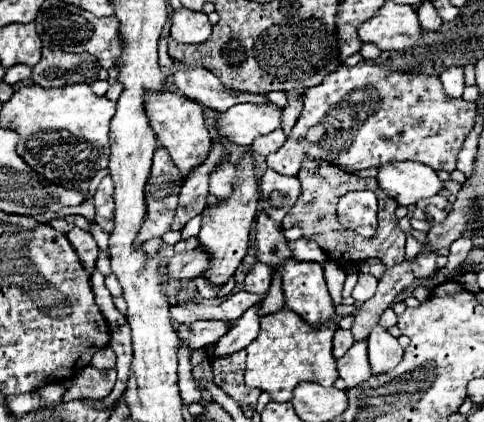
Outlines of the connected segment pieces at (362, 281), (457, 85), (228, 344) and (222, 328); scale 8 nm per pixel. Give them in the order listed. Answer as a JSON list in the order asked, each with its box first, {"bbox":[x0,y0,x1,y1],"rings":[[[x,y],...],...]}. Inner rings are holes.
[{"bbox":[352,273,378,303],"rings":[[[360,273],[360,275],[358,275],[358,283],[356,283],[354,291],[352,291],[352,297],[354,297],[356,301],[364,303],[366,299],[370,299],[370,297],[376,293],[376,285],[378,285],[376,277],[372,277],[370,273]]]},{"bbox":[440,67,464,97],"rings":[[[448,67],[442,75],[440,75],[440,81],[444,85],[444,91],[446,95],[450,97],[462,97],[462,91],[464,91],[464,67]]]},{"bbox":[214,305,260,357],"rings":[[[254,305],[252,309],[248,309],[238,319],[238,323],[216,343],[214,357],[228,357],[228,355],[232,355],[236,351],[246,349],[246,345],[256,339],[256,335],[258,335],[258,321],[260,321],[258,309],[260,309],[260,305]]]},{"bbox":[176,321,226,349],"rings":[[[194,321],[188,325],[180,325],[176,333],[180,337],[180,347],[186,345],[188,349],[202,349],[206,345],[214,345],[226,333],[226,323],[224,321]]]}]

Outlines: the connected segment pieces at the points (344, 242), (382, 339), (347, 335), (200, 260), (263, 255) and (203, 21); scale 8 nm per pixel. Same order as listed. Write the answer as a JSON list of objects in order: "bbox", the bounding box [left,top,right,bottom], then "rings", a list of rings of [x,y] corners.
[{"bbox":[282,159,406,267],"rings":[[[304,159],[302,161],[302,167],[298,171],[298,179],[302,183],[302,193],[296,201],[296,205],[288,211],[288,215],[284,217],[284,223],[282,227],[284,229],[290,229],[290,227],[300,227],[304,231],[304,237],[306,239],[314,239],[318,241],[318,245],[324,249],[324,253],[328,255],[330,261],[338,263],[340,267],[346,267],[348,261],[352,263],[362,263],[364,259],[370,259],[370,257],[376,257],[380,261],[384,261],[386,267],[392,267],[392,265],[398,265],[400,261],[404,261],[404,241],[406,237],[396,237],[396,239],[376,239],[376,237],[370,237],[370,239],[364,239],[356,233],[348,233],[348,229],[344,229],[336,215],[332,211],[336,211],[336,203],[338,199],[348,193],[348,191],[354,191],[354,189],[368,189],[368,191],[374,191],[378,201],[388,201],[388,197],[378,189],[378,181],[374,177],[356,177],[356,175],[348,175],[344,173],[340,167],[336,165],[330,165],[326,161],[320,161],[312,167],[310,159]]]},{"bbox":[368,325,404,373],"rings":[[[376,325],[368,337],[368,355],[372,373],[384,373],[394,369],[402,361],[404,349],[400,347],[398,339],[388,333],[388,329]]]},{"bbox":[334,329,354,359],"rings":[[[338,329],[336,335],[334,335],[334,357],[340,359],[352,345],[354,345],[352,333],[350,331],[344,331],[344,329]]]},{"bbox":[166,247,208,281],"rings":[[[198,247],[186,253],[176,253],[168,265],[166,265],[166,281],[184,281],[184,279],[196,279],[200,273],[208,267],[208,255]]]},{"bbox":[256,213,292,267],"rings":[[[260,213],[256,219],[256,257],[270,267],[292,257],[282,229],[266,213]]]},{"bbox":[170,7,212,43],"rings":[[[184,7],[172,13],[170,35],[178,43],[202,43],[210,37],[210,33],[212,33],[212,25],[206,13],[190,11]]]}]

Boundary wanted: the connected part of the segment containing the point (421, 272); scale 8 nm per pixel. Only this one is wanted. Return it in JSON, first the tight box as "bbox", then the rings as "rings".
{"bbox":[412,251,436,279],"rings":[[[428,251],[428,253],[420,253],[416,259],[414,259],[414,263],[412,263],[412,273],[414,273],[414,277],[416,279],[428,279],[428,277],[432,277],[434,273],[436,273],[436,253],[432,253],[432,251]]]}

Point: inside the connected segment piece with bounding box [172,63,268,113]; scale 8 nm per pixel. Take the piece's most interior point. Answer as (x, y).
(200, 85)

